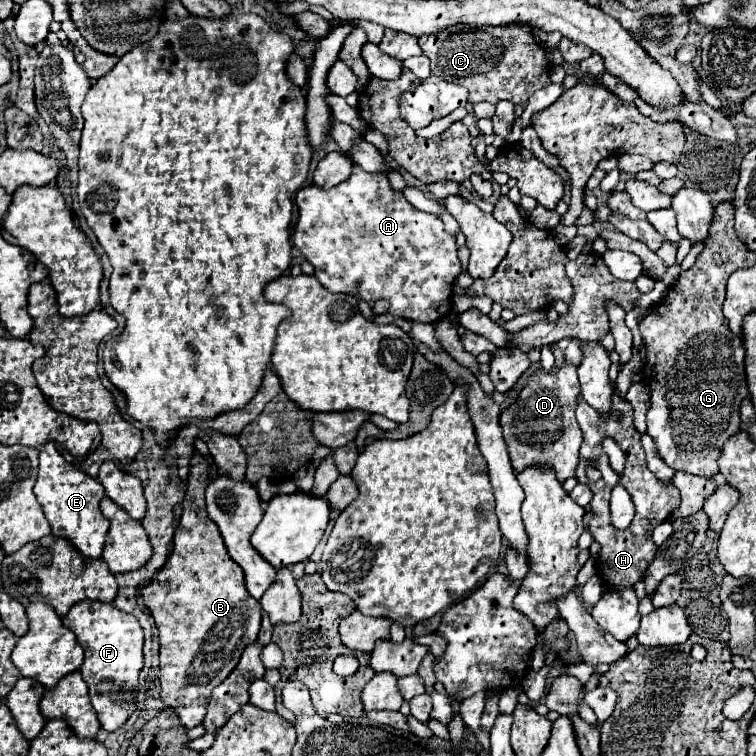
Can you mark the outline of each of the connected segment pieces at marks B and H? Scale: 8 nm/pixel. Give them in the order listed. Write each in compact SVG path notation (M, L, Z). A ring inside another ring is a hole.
M196 452L192 456L192 472L188 478L184 512L180 518L180 526L174 534L172 554L164 568L154 576L154 580L140 590L144 606L152 614L160 634L160 696L162 702L178 714L184 728L194 728L204 720L212 690L224 680L224 676L228 676L236 668L244 648L256 642L262 614L260 602L254 600L244 586L242 568L230 558L218 526L206 514L204 490L210 476L218 476L218 468L214 464L208 464L206 458Z
M616 394L610 414L612 416L608 420L602 420L598 416L598 412L594 408L590 408L588 404L584 404L584 400L580 398L580 404L576 408L576 418L578 418L578 424L582 428L584 442L580 446L580 464L578 464L578 470L576 470L576 478L578 478L578 482L584 482L584 484L588 482L588 476L586 476L588 462L592 462L594 468L598 468L602 472L602 478L598 482L588 482L590 490L594 492L594 498L590 502L590 510L594 514L592 520L590 520L590 532L592 532L594 540L600 542L600 546L602 546L600 556L596 560L596 568L598 568L598 574L602 576L602 580L606 582L608 588L626 588L626 586L634 586L638 580L644 578L644 572L646 572L648 564L652 562L652 558L656 554L656 544L652 542L650 534L680 504L680 492L672 484L664 486L648 470L646 460L644 460L644 450L642 450L642 444L640 444L640 434L636 432L636 428L632 424L632 406L630 406L630 402L622 400ZM604 438L616 440L616 444L622 448L622 452L626 456L626 468L624 468L622 476L618 476L610 468L608 456L602 450L602 440ZM618 482L630 492L632 502L636 506L636 516L634 516L632 524L626 530L616 530L610 522L610 492Z

